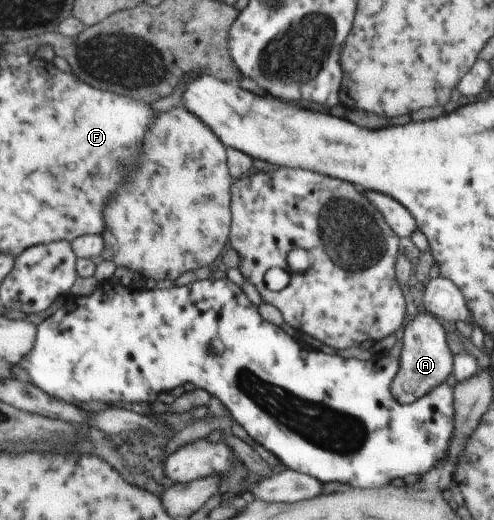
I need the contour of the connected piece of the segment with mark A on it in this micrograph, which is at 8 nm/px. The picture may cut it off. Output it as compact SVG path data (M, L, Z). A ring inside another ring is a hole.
M415 314L406 326L403 326L401 351L398 357L397 374L391 383L391 393L401 404L415 402L433 390L437 384L443 384L453 370L453 358L446 342L446 333L430 314Z

